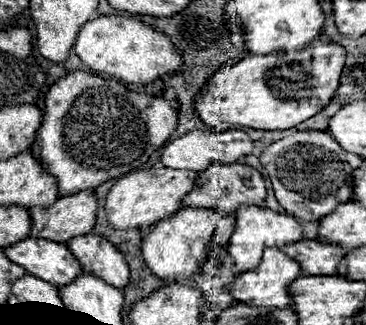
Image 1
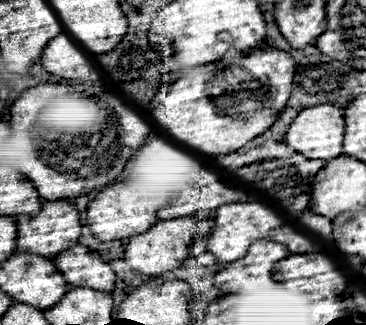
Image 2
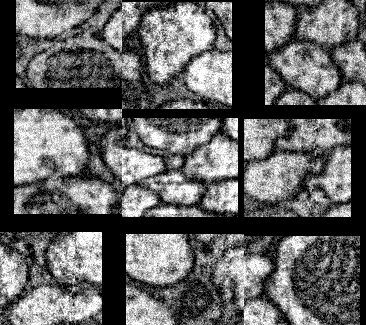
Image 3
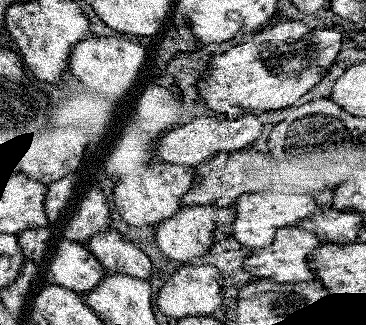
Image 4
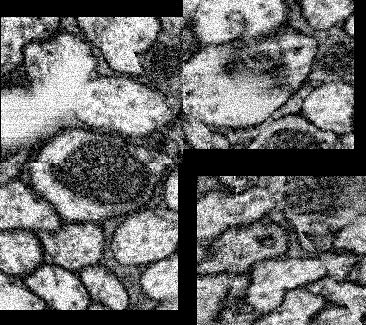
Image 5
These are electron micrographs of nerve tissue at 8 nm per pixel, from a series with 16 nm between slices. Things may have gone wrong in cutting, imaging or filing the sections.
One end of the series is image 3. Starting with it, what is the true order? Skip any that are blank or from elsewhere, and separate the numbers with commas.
3, 2, 4, 5, 1

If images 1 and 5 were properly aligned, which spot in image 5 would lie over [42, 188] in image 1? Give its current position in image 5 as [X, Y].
[42, 213]

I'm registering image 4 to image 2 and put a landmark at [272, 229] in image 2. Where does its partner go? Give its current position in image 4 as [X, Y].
[298, 217]

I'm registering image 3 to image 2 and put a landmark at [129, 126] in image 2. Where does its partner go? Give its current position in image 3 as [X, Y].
[6, 277]

